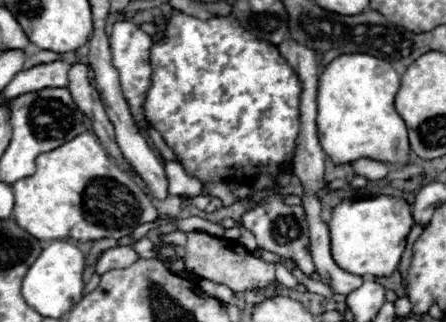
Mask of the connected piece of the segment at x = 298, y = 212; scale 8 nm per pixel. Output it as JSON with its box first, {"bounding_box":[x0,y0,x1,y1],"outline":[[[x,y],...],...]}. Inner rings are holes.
{"bounding_box":[241,194,315,276],"outline":[[[271,194],[267,198],[263,198],[255,208],[247,210],[241,216],[241,224],[249,226],[249,230],[257,238],[259,248],[275,252],[283,260],[293,260],[301,268],[301,272],[307,276],[311,276],[315,272],[311,252],[307,248],[309,246],[309,228],[307,228],[307,218],[305,218],[303,206],[289,206],[281,194]],[[265,214],[267,214],[267,218],[265,218]]]}

